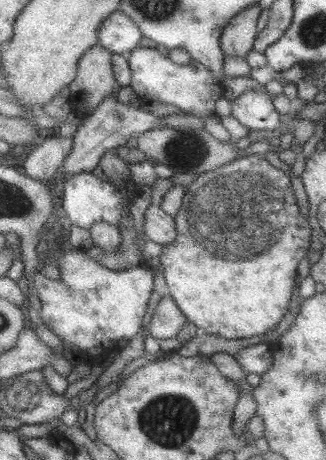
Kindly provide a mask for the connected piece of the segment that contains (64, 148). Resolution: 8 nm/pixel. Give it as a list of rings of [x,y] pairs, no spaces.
[[[58,134],[34,146],[32,153],[23,163],[25,173],[39,181],[51,184],[60,175],[65,158],[73,149],[74,137],[60,137]]]

